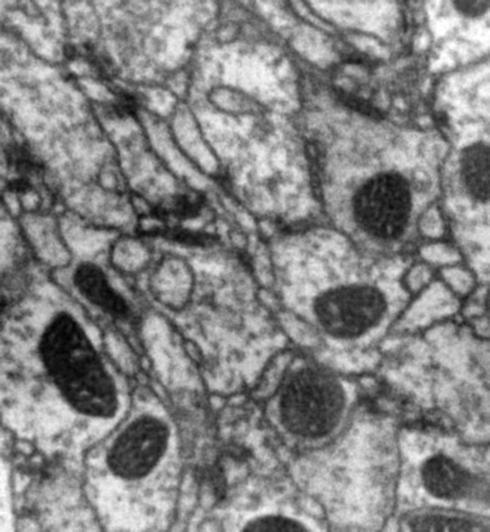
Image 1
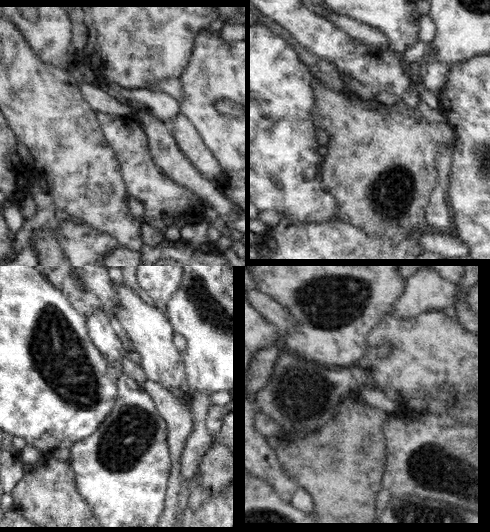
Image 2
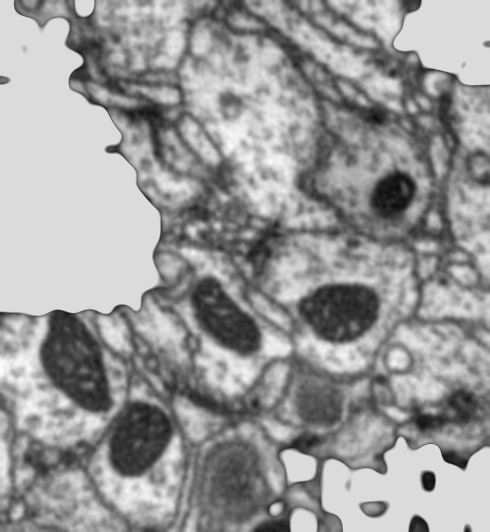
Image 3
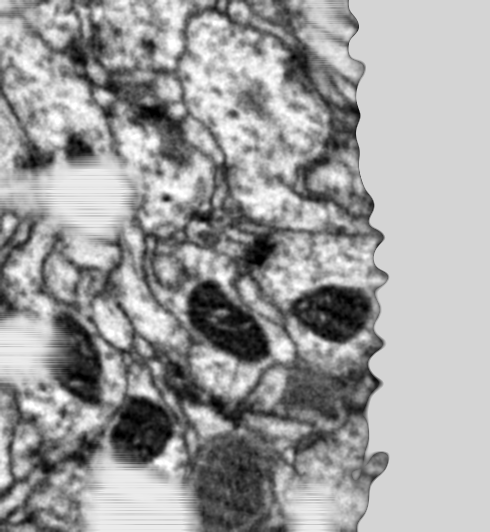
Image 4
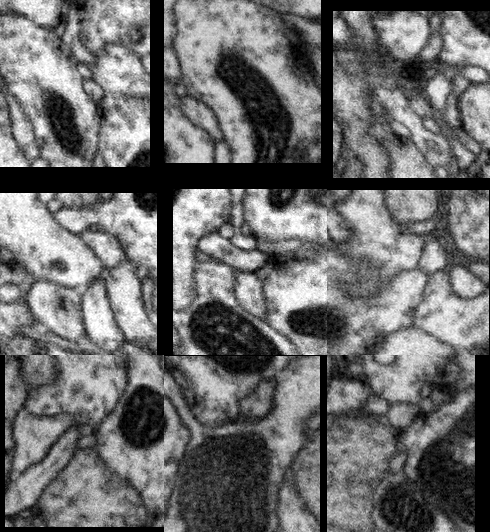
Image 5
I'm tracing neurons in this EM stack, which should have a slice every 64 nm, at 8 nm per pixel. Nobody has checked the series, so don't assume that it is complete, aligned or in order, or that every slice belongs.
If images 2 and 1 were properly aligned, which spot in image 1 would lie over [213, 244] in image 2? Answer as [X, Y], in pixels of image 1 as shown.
[214, 237]

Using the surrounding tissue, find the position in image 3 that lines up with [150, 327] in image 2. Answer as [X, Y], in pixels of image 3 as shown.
[163, 332]

